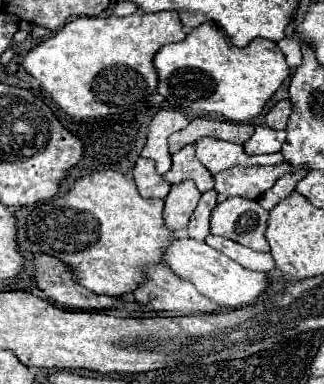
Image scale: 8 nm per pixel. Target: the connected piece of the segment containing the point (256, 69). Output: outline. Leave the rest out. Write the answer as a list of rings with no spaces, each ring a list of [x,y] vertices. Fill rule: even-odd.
[[[203,22],[185,40],[159,48],[153,64],[159,76],[157,92],[167,102],[199,114],[213,112],[233,122],[249,122],[261,114],[265,102],[289,76],[285,56],[273,40],[255,38],[245,48],[237,48],[213,22]]]

